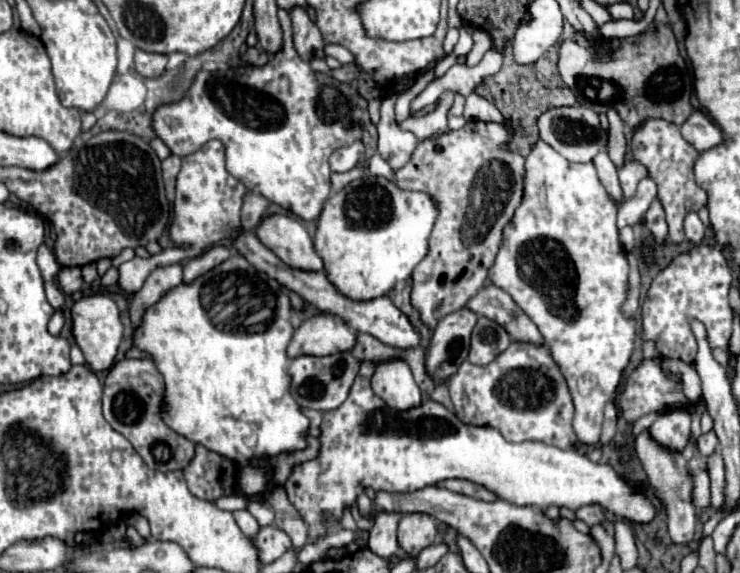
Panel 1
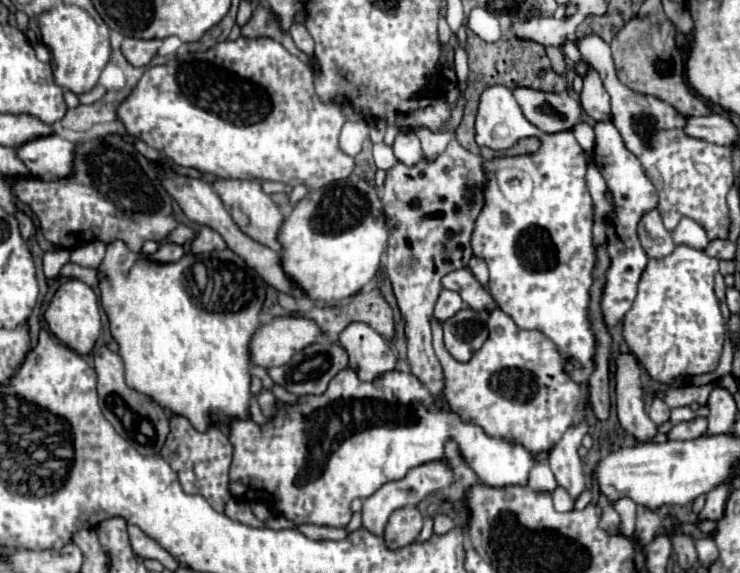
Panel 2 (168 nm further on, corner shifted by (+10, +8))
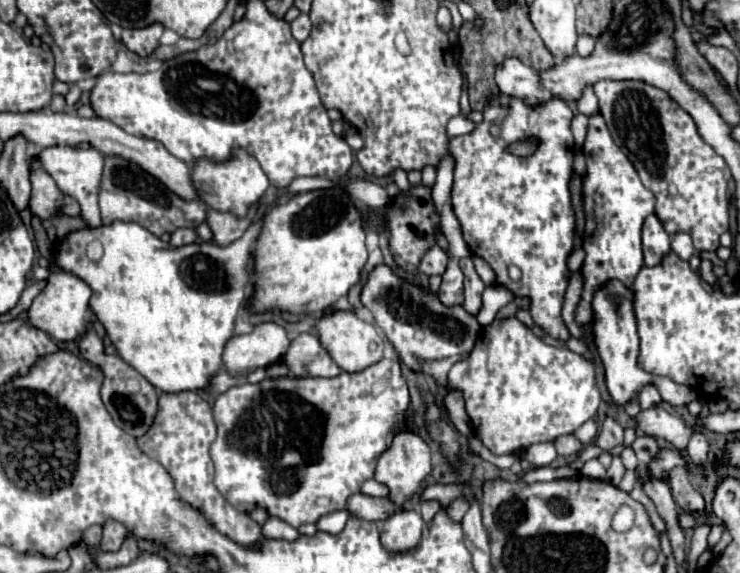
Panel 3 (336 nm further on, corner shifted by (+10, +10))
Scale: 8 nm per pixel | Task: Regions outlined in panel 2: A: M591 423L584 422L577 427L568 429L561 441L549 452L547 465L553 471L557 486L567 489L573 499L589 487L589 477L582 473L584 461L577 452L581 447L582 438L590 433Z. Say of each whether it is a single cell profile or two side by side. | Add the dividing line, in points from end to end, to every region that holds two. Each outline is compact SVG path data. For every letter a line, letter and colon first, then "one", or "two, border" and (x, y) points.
A: one

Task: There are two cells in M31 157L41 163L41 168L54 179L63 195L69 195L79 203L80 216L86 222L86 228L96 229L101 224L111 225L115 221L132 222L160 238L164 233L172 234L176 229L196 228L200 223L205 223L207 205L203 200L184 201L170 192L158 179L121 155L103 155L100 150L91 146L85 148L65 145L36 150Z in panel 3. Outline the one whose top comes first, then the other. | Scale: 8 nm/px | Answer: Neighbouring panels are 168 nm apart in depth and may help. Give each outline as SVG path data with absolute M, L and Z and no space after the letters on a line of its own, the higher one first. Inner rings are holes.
M55 146L34 151L31 155L41 163L41 168L54 179L63 195L69 195L80 206L80 216L86 222L86 228L96 229L101 225L99 210L99 187L101 183L104 156L95 147Z
M121 155L103 156L104 167L99 187L101 224L111 225L115 221L138 223L160 238L164 233L172 234L176 229L196 228L200 223L205 223L207 205L203 200L184 201L133 161Z

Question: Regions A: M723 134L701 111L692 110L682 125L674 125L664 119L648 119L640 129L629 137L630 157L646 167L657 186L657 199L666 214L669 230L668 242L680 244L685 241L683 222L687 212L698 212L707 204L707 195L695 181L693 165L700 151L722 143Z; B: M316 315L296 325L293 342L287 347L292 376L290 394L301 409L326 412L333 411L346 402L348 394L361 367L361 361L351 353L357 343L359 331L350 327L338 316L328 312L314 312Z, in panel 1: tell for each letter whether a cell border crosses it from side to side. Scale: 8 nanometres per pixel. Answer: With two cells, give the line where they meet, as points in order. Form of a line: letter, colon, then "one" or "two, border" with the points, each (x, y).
A: two, border (679, 125), (679, 132), (698, 152)
B: two, border (350, 351), (343, 350), (324, 355), (299, 354), (291, 358)

